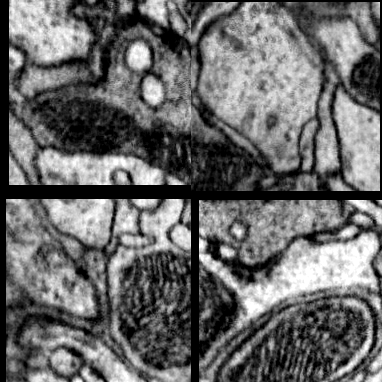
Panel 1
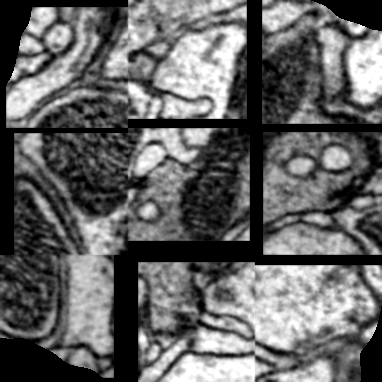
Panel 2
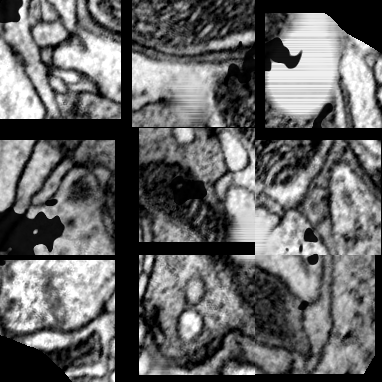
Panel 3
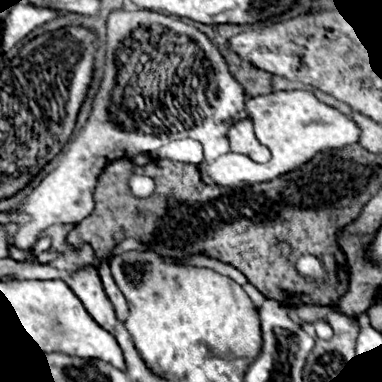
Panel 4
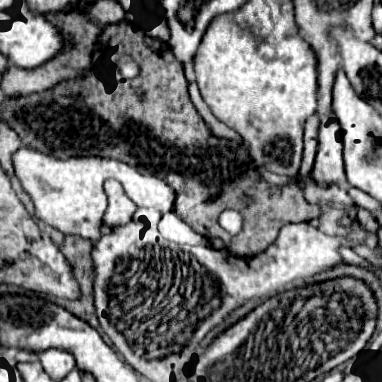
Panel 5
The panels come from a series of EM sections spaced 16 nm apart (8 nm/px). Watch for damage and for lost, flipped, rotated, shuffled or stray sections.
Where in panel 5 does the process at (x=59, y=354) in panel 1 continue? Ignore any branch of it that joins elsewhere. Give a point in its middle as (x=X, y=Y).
(x=58, y=363)

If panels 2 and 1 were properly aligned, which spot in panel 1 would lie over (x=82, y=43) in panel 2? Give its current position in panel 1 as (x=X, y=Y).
(x=65, y=340)

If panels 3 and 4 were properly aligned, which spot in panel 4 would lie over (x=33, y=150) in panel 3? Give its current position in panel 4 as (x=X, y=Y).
(x=76, y=295)

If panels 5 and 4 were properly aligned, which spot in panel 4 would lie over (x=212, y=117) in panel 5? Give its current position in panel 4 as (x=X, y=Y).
(x=211, y=265)

